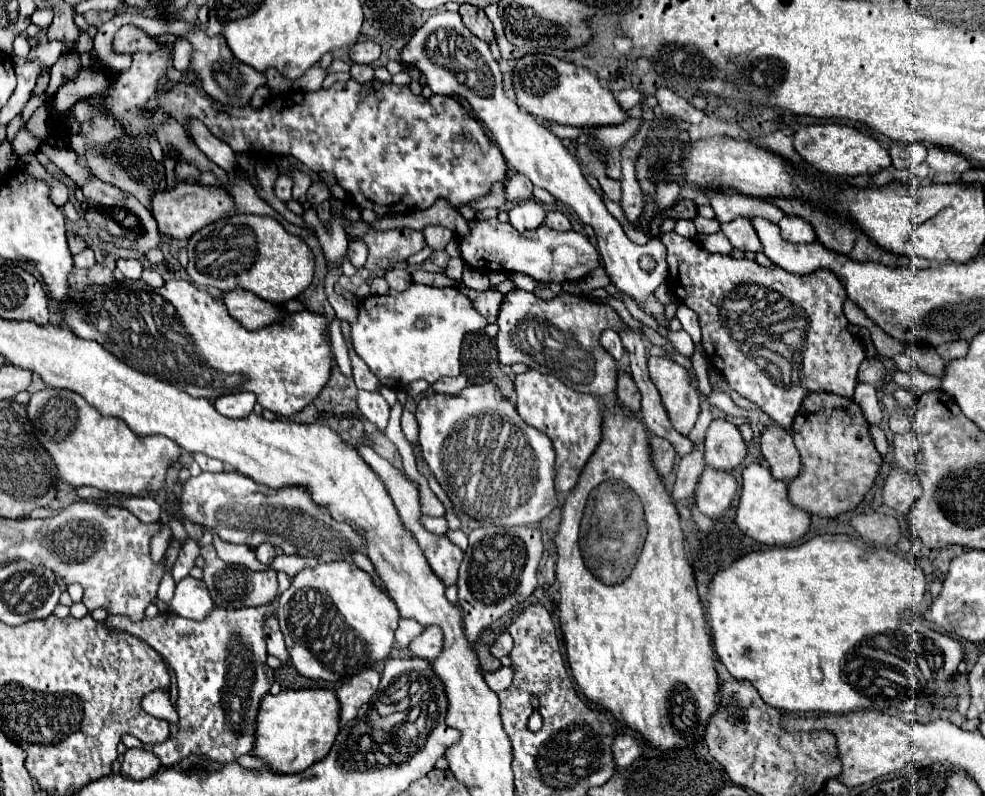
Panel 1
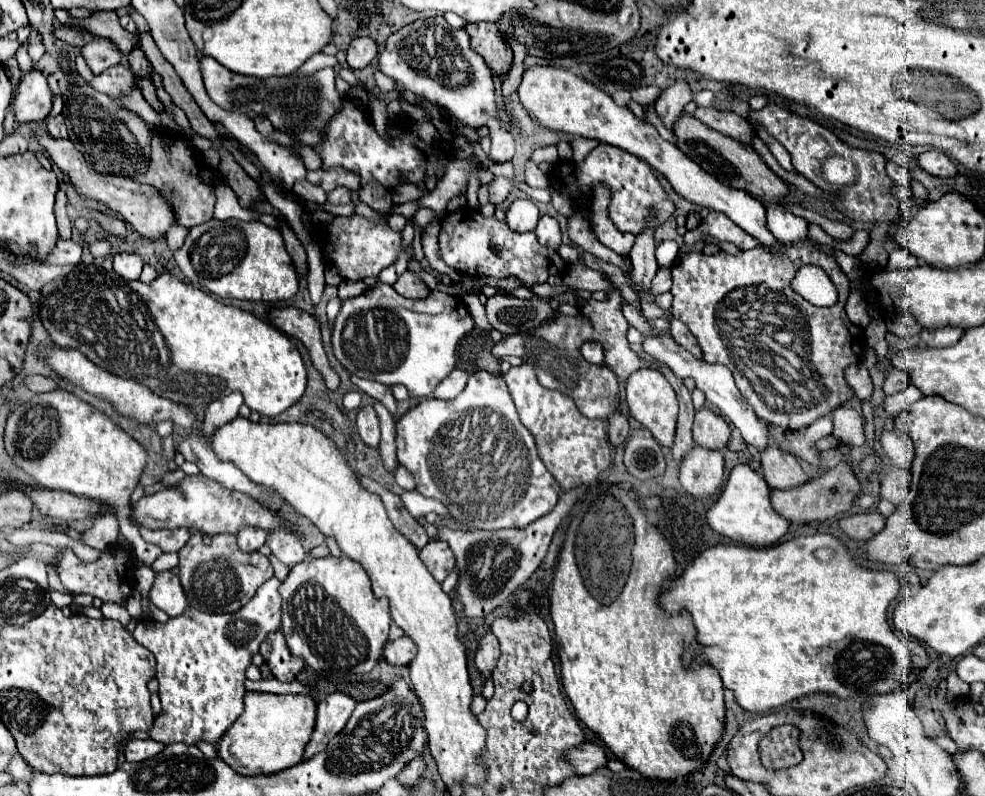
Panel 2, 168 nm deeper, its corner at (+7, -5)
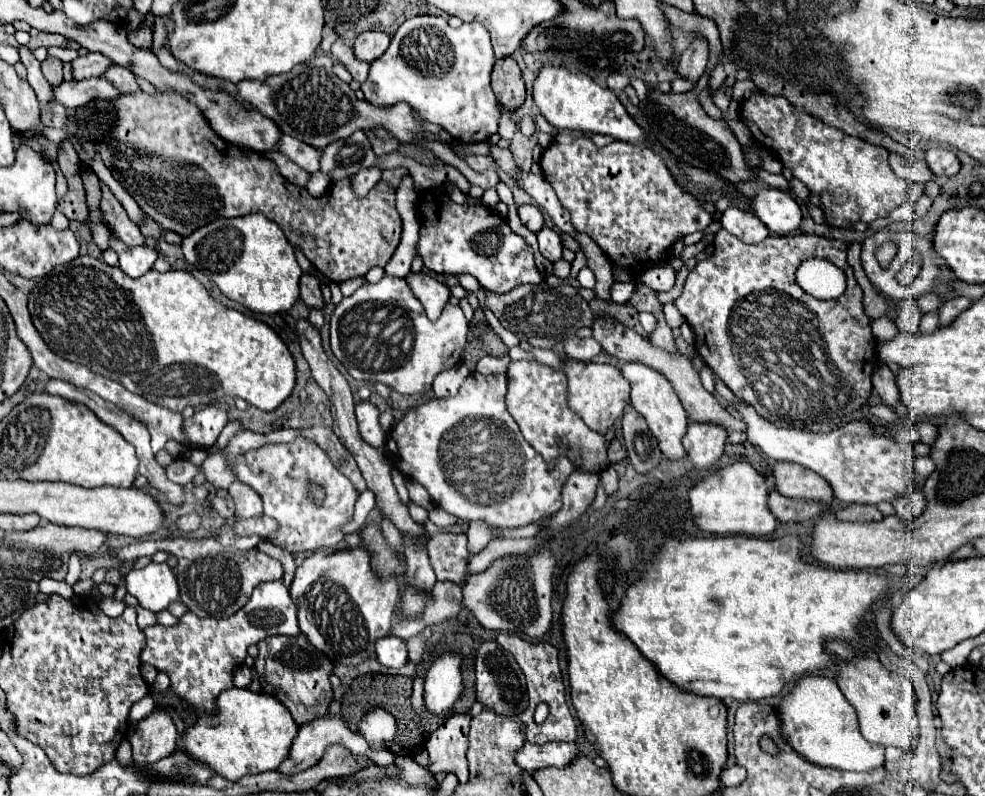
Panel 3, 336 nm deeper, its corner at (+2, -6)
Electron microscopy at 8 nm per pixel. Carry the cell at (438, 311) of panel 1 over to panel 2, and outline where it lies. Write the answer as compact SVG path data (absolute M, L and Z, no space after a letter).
M375 285L373 289L367 289L363 295L353 297L353 299L347 299L347 301L343 303L343 307L341 307L341 311L339 311L337 319L335 319L335 325L333 325L333 351L335 351L337 361L339 361L349 373L353 373L353 375L357 375L357 377L361 377L361 379L379 381L379 383L383 383L383 385L387 385L387 387L401 383L401 385L407 387L407 391L409 391L413 397L431 397L433 391L435 391L435 387L437 387L443 379L447 379L449 373L455 369L455 347L457 347L457 341L459 341L465 333L469 333L473 327L475 327L475 321L473 321L473 317L469 315L469 311L467 311L463 299L457 297L457 295L449 295L449 293L443 293L443 291L431 291L425 299L419 301L419 299L405 299L405 297L401 297L397 291L393 291L391 285Z

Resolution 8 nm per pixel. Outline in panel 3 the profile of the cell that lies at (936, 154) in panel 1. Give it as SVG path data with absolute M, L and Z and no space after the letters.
M928 148L926 162L928 162L930 170L940 178L956 176L960 170L960 160L956 158L956 154L952 150L946 150L946 148Z

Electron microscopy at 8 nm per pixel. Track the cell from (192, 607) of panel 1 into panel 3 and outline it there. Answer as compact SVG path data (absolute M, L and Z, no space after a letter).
M150 562L144 568L130 570L126 576L126 590L150 612L162 612L178 600L178 584L166 562Z

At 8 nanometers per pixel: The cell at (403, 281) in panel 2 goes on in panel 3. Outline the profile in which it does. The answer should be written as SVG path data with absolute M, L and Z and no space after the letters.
M410 272L406 276L412 292L416 294L416 298L422 302L426 314L430 316L430 320L436 320L442 312L442 308L448 304L450 298L450 288L442 282L438 282L434 276L424 274L424 272Z

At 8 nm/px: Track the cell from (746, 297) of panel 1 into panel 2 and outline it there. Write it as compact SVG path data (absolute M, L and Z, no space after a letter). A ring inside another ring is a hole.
M793 243L783 249L783 253L771 253L765 247L755 247L743 251L741 255L703 255L703 253L681 253L677 263L671 267L673 279L673 317L683 321L703 349L703 359L707 363L721 363L731 369L735 383L745 395L747 403L753 407L759 419L769 425L781 427L785 431L799 431L813 425L817 419L827 417L839 405L853 397L853 389L847 385L843 371L861 361L863 353L863 331L855 327L845 313L845 301L849 297L849 279L839 269L831 255L821 253L809 243ZM803 265L821 267L829 279L839 289L839 303L833 307L815 307L791 289L795 273ZM789 333L787 343L777 343L777 335ZM789 349L789 363L781 353Z

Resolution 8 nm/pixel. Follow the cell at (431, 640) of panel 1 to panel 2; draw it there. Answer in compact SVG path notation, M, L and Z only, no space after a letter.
M407 635L389 641L385 645L383 657L391 663L391 665L409 665L413 661L413 655L417 653L417 647L413 647L413 639L409 639Z

